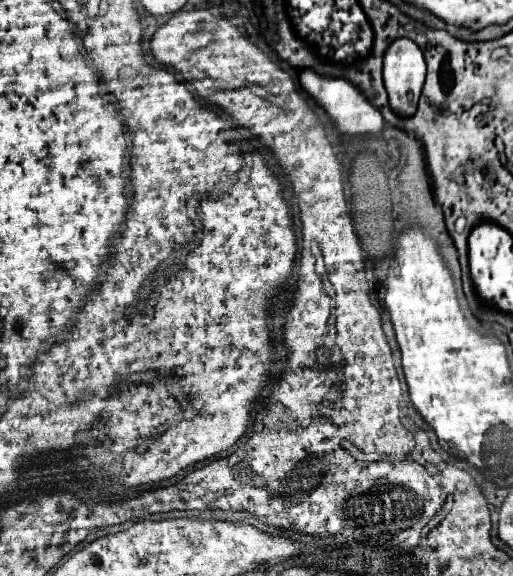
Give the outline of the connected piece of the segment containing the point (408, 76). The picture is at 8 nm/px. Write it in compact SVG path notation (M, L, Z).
M396 38L384 52L384 86L394 112L412 116L426 76L422 48L410 38Z

